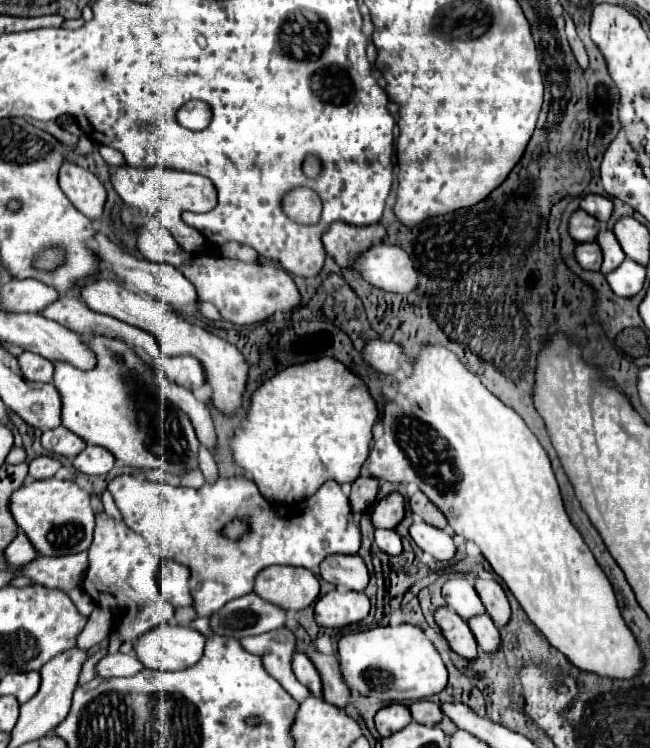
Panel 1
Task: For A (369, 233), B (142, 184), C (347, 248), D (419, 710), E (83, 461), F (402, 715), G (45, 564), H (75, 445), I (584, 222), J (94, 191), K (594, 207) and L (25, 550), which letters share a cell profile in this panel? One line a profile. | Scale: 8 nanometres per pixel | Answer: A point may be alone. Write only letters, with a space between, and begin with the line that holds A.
A C
B
D
E
F
G
H
I
J
K
L

